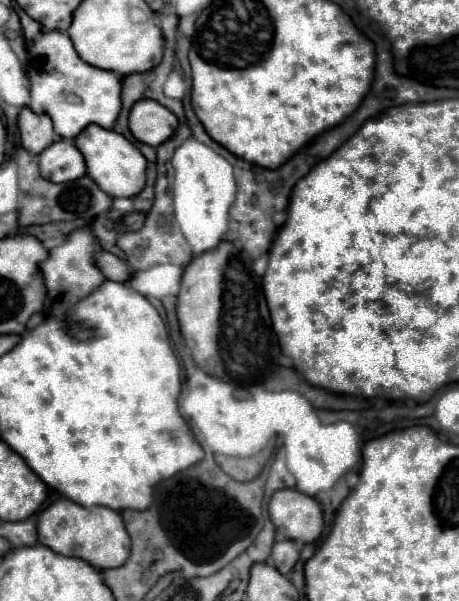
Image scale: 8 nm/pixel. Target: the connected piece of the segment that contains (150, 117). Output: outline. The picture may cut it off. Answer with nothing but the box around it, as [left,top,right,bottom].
[129,100,177,148]

